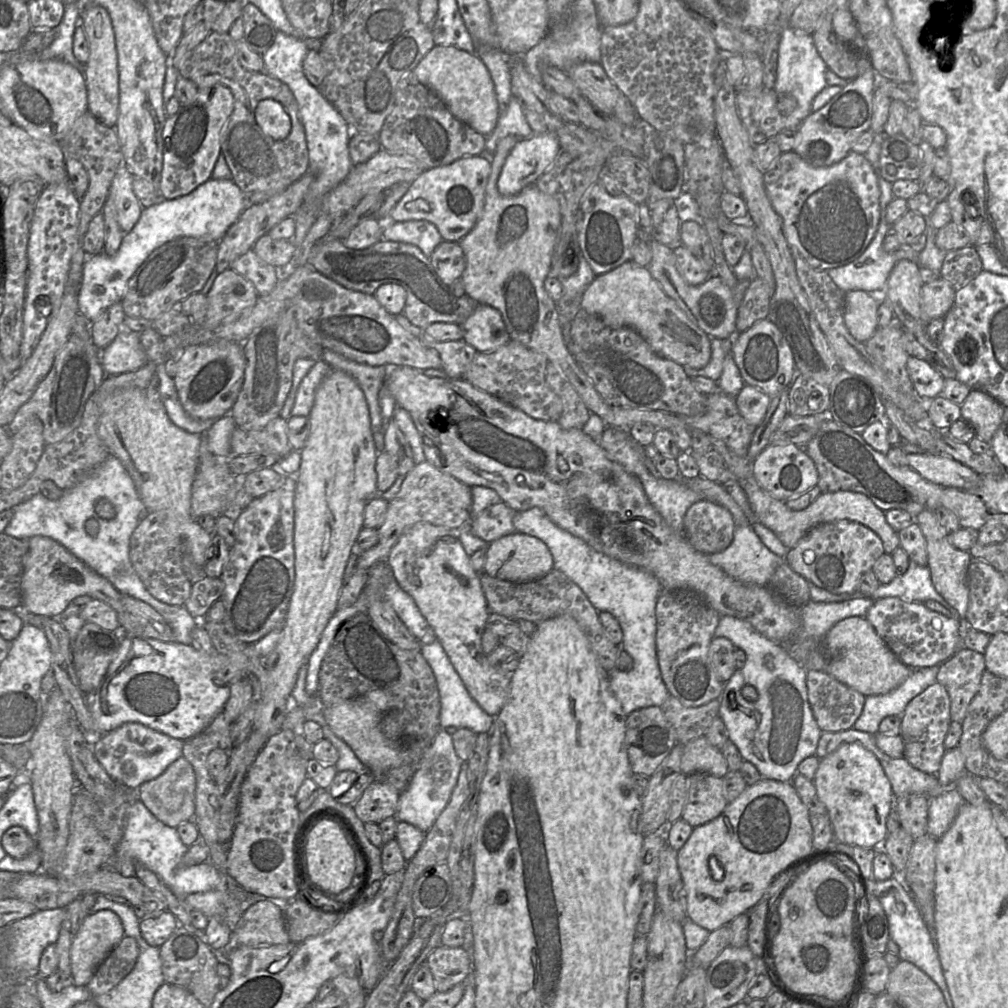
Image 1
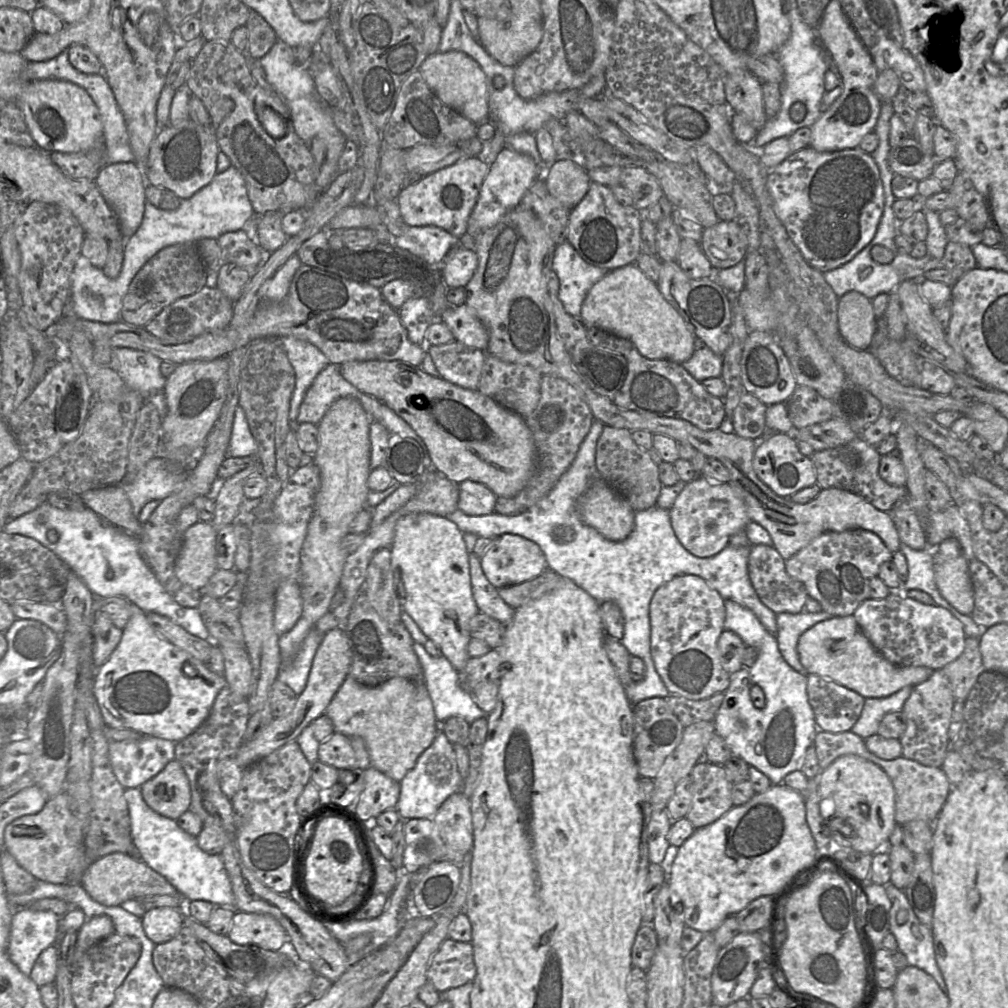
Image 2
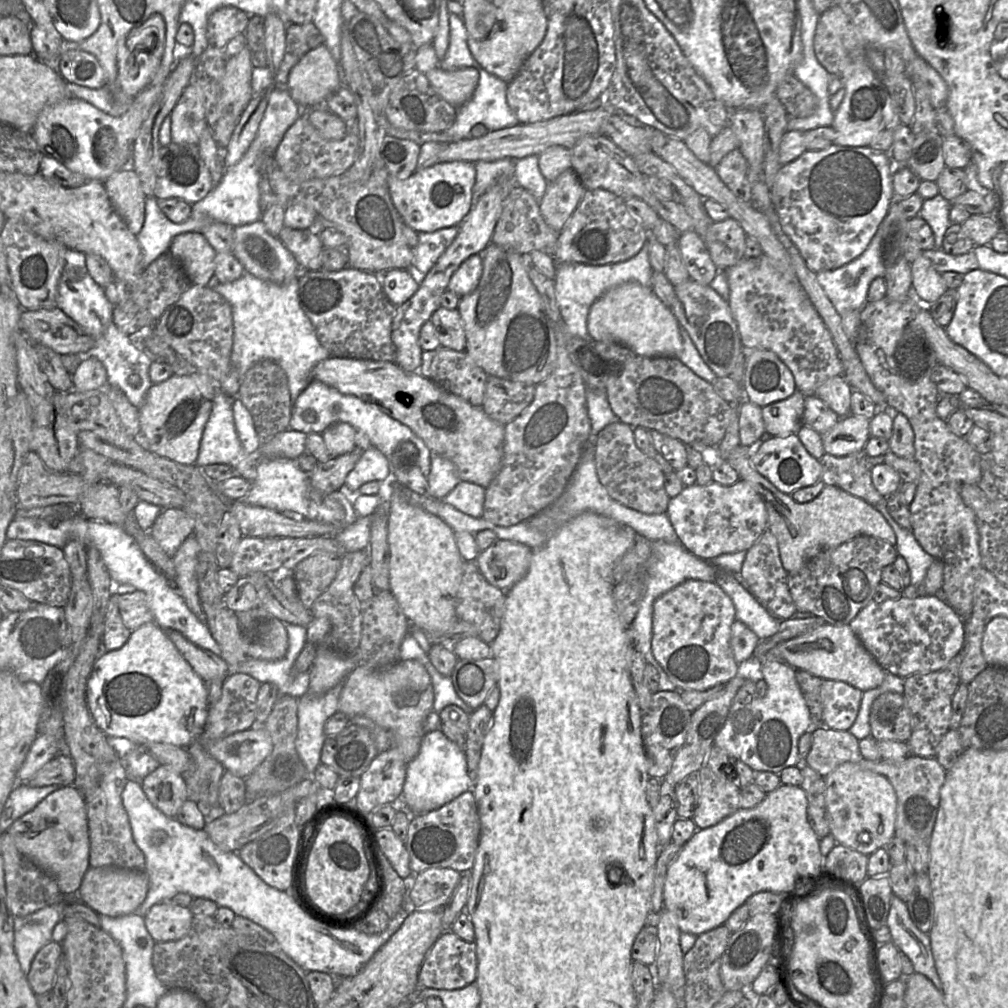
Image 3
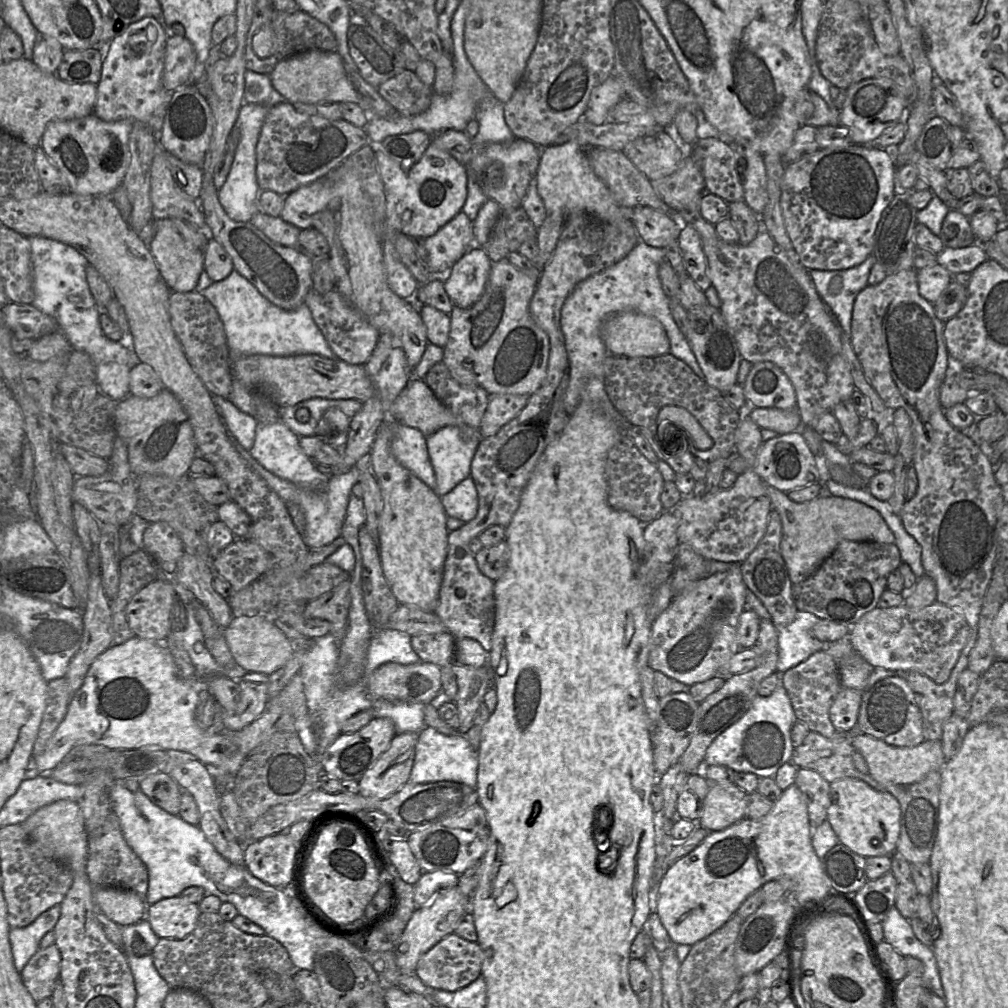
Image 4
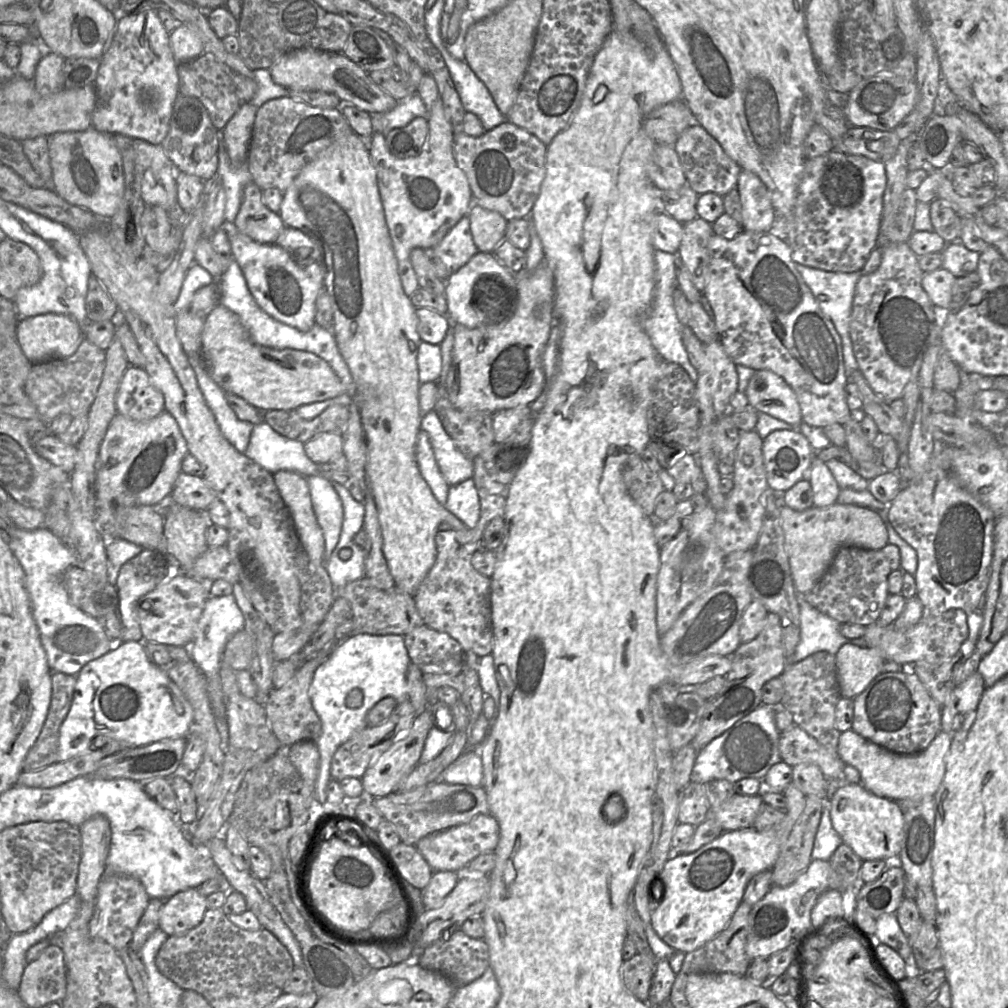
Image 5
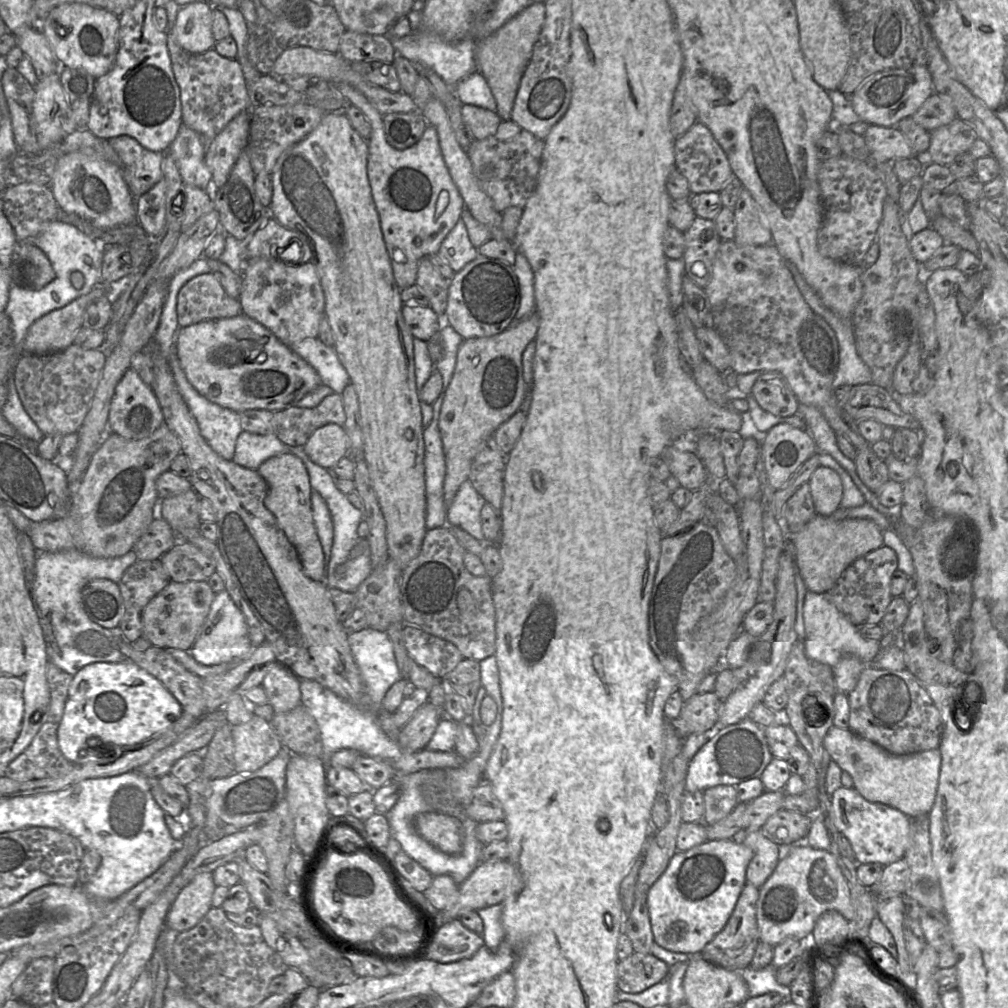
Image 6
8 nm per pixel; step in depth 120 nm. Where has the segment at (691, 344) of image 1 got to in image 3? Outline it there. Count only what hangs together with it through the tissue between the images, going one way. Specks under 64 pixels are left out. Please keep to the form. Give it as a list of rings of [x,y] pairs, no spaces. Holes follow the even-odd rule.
[[[628,282],[614,287],[598,298],[590,308],[587,328],[598,342],[614,342],[649,358],[675,357],[682,350],[680,324],[670,307],[664,305],[651,287]]]

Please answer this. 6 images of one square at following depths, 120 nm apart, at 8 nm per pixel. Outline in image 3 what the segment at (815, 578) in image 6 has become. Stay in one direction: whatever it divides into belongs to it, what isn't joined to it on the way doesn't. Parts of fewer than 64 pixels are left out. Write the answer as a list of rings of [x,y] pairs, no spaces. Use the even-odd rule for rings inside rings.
[[[739,444],[726,459],[741,480],[748,482],[764,501],[767,529],[776,537],[781,563],[788,574],[798,572],[819,553],[838,547],[859,535],[880,538],[896,547],[896,535],[884,516],[871,504],[836,486],[824,486],[811,501],[798,503],[759,474],[750,462],[749,447]]]

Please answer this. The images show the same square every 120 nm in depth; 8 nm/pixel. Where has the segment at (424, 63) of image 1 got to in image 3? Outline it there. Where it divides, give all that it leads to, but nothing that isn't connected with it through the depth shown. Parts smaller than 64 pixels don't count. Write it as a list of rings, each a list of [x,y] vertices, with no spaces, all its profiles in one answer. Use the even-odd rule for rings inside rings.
[[[438,66],[425,76],[435,92],[454,107],[459,107],[470,100],[479,79],[479,73],[473,67],[447,71]]]

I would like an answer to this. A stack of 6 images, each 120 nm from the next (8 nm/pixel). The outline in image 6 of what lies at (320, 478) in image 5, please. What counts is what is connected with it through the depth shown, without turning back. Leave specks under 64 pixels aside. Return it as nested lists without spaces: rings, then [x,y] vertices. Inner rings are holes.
[[[312,489],[311,508],[314,525],[324,552],[324,568],[322,582],[327,584],[327,571],[333,545],[333,522],[332,517],[323,497]]]

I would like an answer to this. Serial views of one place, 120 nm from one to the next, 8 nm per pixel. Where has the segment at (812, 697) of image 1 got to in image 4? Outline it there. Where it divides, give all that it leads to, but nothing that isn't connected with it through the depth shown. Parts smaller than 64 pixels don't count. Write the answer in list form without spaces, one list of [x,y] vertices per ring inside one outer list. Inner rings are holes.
[[[841,687],[829,710],[829,718],[838,732],[848,733],[856,726],[862,692]]]

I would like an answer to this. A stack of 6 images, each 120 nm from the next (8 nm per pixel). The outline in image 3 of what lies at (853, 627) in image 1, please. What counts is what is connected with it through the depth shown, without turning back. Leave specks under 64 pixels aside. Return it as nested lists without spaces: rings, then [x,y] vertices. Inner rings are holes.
[[[824,623],[808,633],[778,643],[766,653],[763,660],[781,660],[796,670],[806,671],[825,680],[846,682],[863,692],[880,686],[886,675],[886,671],[866,650],[850,624]]]

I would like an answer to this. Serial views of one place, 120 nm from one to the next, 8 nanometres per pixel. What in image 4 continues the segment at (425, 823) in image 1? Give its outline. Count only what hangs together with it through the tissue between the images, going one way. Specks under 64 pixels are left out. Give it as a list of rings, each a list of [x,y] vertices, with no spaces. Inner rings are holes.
[[[425,726],[418,734],[415,758],[409,782],[424,784],[439,781],[453,781],[476,788],[477,771],[477,751],[472,748],[465,735],[445,735],[430,726]]]

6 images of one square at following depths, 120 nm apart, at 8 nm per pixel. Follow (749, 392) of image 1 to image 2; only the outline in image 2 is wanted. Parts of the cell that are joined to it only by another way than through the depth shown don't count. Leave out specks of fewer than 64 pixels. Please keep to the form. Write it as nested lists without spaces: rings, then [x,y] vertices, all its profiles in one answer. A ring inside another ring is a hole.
[[[744,392],[733,412],[730,430],[742,438],[760,440],[766,433],[766,408],[754,395]]]

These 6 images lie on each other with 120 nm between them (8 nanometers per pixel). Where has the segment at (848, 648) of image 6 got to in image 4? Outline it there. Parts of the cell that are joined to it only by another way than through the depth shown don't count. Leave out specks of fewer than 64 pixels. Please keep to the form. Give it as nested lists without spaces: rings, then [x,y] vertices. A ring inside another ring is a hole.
[[[797,611],[792,623],[778,632],[777,672],[783,674],[805,661],[817,651],[824,650],[828,643],[813,635],[813,627],[820,619],[812,613]]]

